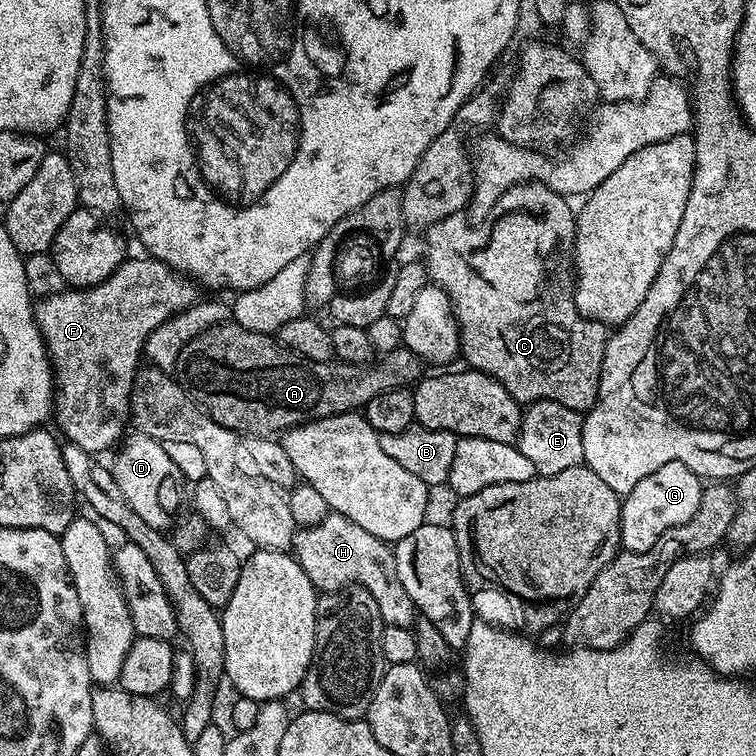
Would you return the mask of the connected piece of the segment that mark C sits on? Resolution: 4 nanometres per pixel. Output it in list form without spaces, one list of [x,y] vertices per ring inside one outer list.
[[[539,182],[508,188],[475,228],[467,215],[457,214],[434,222],[426,230],[431,283],[448,294],[460,331],[459,355],[469,369],[484,372],[510,392],[521,405],[535,400],[562,402],[584,414],[598,398],[602,358],[610,335],[609,325],[586,318],[576,309],[574,253],[576,212],[569,201]]]

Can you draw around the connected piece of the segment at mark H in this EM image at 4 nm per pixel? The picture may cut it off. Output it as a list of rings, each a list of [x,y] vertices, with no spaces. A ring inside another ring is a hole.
[[[329,514],[309,528],[300,528],[292,537],[291,555],[302,566],[306,578],[321,593],[335,592],[345,586],[364,588],[378,604],[378,614],[384,624],[412,628],[418,613],[410,594],[402,590],[402,578],[398,578],[395,551],[385,541],[366,534],[362,526],[354,526],[350,518]]]

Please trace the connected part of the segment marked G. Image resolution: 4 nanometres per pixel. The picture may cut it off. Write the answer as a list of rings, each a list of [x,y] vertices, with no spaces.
[[[677,460],[658,466],[654,474],[646,474],[634,490],[627,492],[620,505],[620,543],[623,551],[645,552],[658,542],[663,532],[682,526],[682,522],[690,522],[690,518],[694,518],[694,510],[698,510],[701,491],[701,477]]]

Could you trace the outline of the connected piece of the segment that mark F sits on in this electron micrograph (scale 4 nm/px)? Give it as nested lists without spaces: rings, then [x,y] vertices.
[[[125,259],[124,263],[118,266],[118,270],[114,270],[114,274],[110,274],[110,278],[106,278],[94,286],[90,286],[89,288],[69,287],[67,290],[54,294],[53,296],[37,299],[34,304],[36,309],[36,325],[40,328],[44,345],[48,348],[48,355],[52,361],[52,371],[54,373],[54,420],[60,423],[60,428],[64,431],[65,436],[63,439],[67,443],[76,444],[89,454],[104,452],[108,447],[111,449],[125,435],[126,429],[124,429],[124,424],[126,428],[130,420],[132,390],[136,383],[136,373],[142,364],[140,356],[142,360],[142,353],[145,351],[152,331],[156,328],[161,328],[171,316],[176,316],[179,312],[190,307],[190,305],[197,303],[198,300],[198,295],[196,296],[196,291],[198,291],[197,285],[189,277],[185,276],[184,273],[176,272],[173,268],[169,268],[167,264],[163,264],[161,260],[143,259]]]

